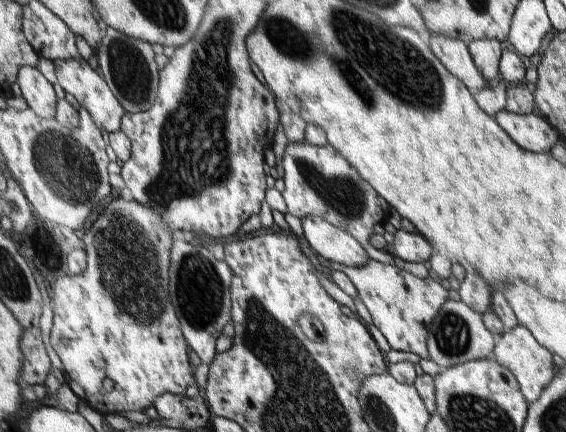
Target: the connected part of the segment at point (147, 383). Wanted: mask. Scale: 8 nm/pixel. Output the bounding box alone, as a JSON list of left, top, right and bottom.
[50,199,196,415]

